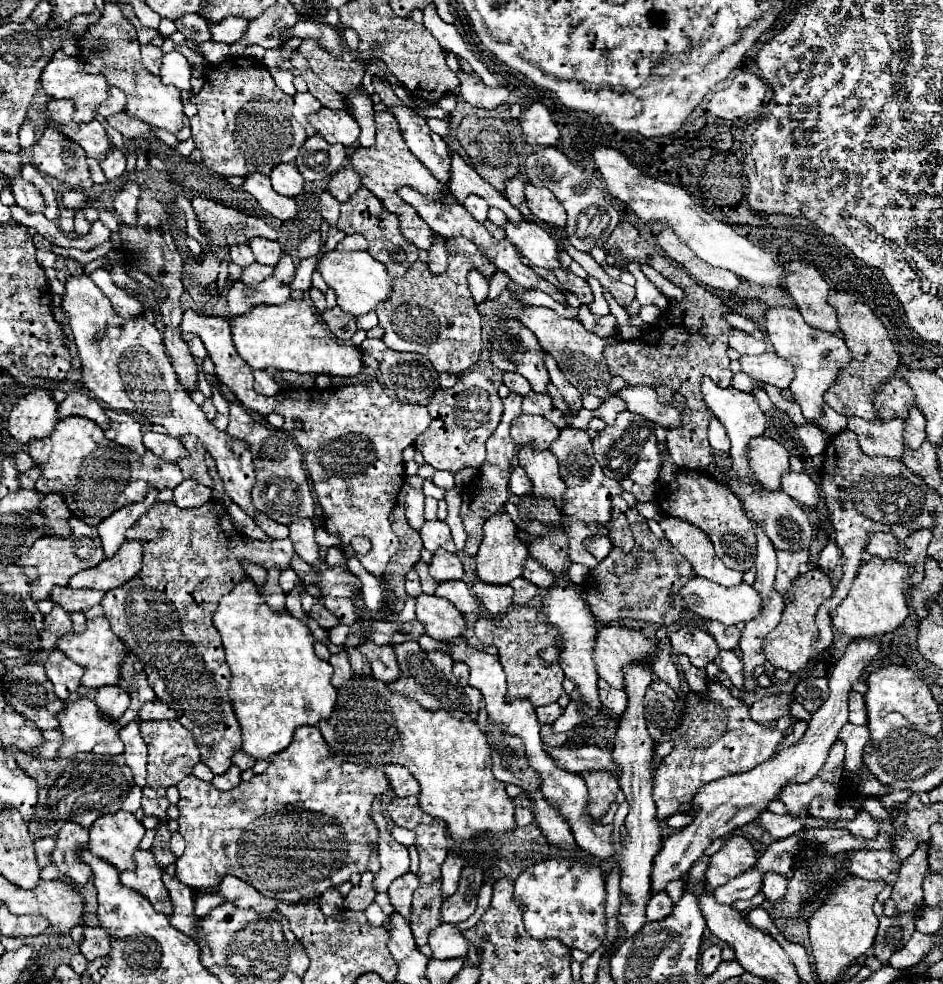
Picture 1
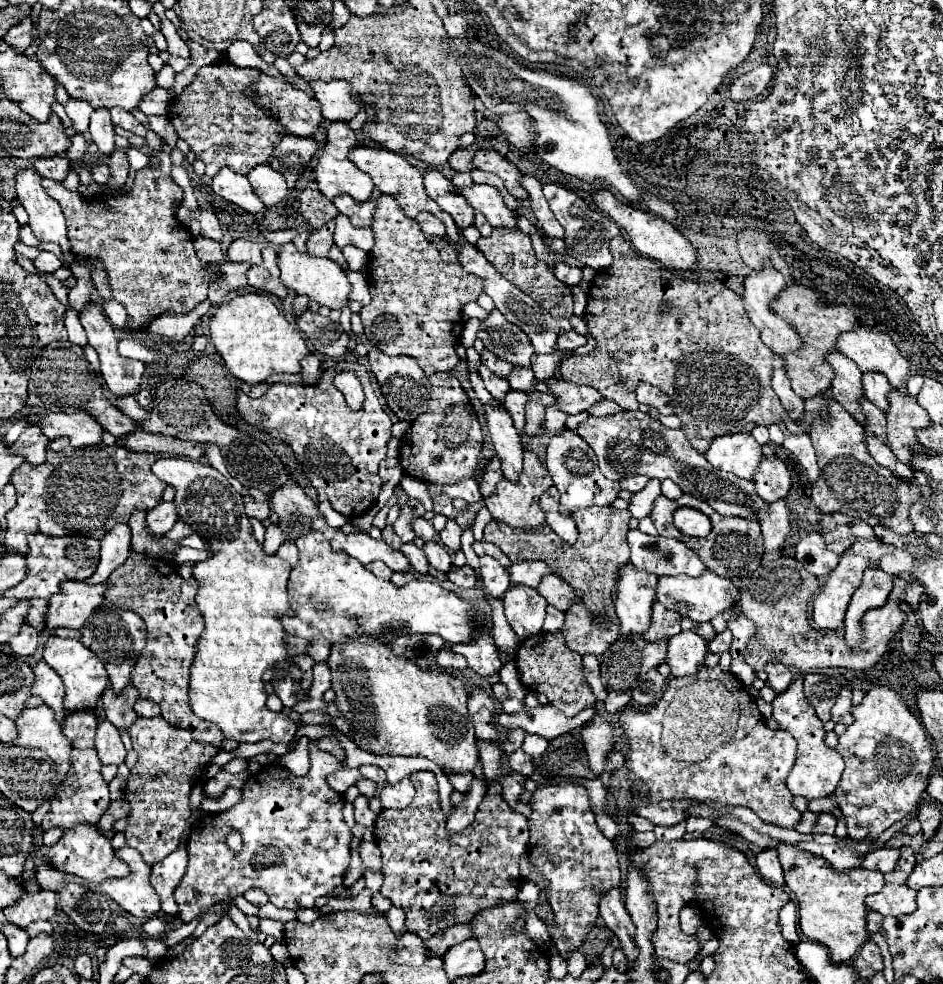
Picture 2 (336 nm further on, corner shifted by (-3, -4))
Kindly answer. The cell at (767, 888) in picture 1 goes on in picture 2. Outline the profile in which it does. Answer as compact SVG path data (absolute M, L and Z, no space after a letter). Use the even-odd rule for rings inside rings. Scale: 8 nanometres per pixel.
M763 850L757 854L757 870L761 872L761 876L777 886L785 884L785 876L783 876L783 868L777 860L777 852L771 850Z

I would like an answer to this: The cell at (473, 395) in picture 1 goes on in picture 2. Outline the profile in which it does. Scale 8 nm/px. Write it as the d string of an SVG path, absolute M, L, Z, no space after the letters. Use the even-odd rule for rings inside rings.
M441 372L429 376L431 396L429 410L415 418L405 438L401 440L401 466L405 474L431 484L457 484L463 478L473 478L479 470L483 450L483 430L473 404L463 386L453 374Z

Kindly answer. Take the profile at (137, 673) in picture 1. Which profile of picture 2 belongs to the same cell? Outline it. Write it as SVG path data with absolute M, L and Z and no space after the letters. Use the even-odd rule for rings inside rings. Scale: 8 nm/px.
M107 600L103 604L105 606L101 606L93 614L93 618L81 628L81 642L85 646L89 646L97 656L103 656L111 686L113 686L115 694L119 694L125 686L129 686L131 670L133 670L133 666L135 666L137 658L141 656L145 642L147 642L147 630L145 630L145 622L135 612L121 610Z

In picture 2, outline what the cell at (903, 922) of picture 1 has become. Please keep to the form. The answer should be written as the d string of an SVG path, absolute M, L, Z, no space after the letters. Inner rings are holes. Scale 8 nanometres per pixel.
M869 910L869 914L867 914L867 930L869 930L871 934L875 934L875 932L885 934L885 932L881 930L881 922L883 922L883 916L877 914L877 912L873 912L873 910Z

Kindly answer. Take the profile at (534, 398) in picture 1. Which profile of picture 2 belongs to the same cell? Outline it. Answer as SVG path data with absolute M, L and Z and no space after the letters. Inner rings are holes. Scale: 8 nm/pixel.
M515 368L509 376L509 384L513 390L525 390L531 392L533 384L535 384L535 376L529 368Z

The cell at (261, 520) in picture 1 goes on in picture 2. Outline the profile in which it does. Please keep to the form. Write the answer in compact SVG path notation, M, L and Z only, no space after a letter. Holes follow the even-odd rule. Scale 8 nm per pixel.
M249 490L243 500L245 500L247 516L253 516L253 518L257 518L261 522L265 522L269 518L269 514L271 514L269 498L261 490Z

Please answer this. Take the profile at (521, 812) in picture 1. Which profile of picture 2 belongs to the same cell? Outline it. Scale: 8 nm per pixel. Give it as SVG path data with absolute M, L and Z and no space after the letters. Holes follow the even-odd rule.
M509 772L503 778L503 798L511 808L515 808L521 802L519 796L523 792L523 784L525 784L525 778L519 772Z

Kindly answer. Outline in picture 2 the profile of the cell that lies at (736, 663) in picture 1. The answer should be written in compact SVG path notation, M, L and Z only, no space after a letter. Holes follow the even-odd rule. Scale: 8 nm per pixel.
M725 630L721 634L717 634L711 642L709 642L709 652L713 654L723 654L723 652L729 652L729 646L731 646L731 630Z

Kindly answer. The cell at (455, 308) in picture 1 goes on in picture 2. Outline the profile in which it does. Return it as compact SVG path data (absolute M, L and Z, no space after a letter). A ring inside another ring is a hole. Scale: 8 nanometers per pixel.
M381 196L377 200L377 210L373 214L375 222L371 226L375 234L375 246L369 254L369 290L373 300L363 306L361 322L365 326L367 340L377 346L387 356L411 356L419 362L427 376L435 372L451 372L457 362L457 344L463 332L463 306L475 302L483 294L483 282L475 274L465 274L461 262L457 262L457 248L445 238L427 240L419 228L419 222L407 218L391 196Z

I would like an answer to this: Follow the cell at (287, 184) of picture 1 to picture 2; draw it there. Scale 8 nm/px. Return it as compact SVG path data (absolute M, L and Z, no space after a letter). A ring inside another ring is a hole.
M269 164L255 166L247 176L249 176L249 182L251 182L255 194L269 208L275 206L275 204L279 204L289 194L285 176L281 172L277 172L277 170L273 170Z

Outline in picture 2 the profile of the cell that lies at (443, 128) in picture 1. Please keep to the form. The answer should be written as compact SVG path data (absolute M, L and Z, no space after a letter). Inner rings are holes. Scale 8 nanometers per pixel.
M367 106L365 110L359 110L357 116L349 122L349 126L355 130L355 132L361 132L361 126L365 122L373 122L373 106Z

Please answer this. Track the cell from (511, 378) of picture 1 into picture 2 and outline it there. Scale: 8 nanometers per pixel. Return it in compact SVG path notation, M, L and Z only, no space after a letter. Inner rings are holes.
M485 350L485 352L481 354L481 362L483 362L493 374L497 374L497 376L501 376L501 378L509 378L509 374L513 372L513 366L509 366L509 362L497 358L497 356L495 356L493 352L489 352L489 350Z

